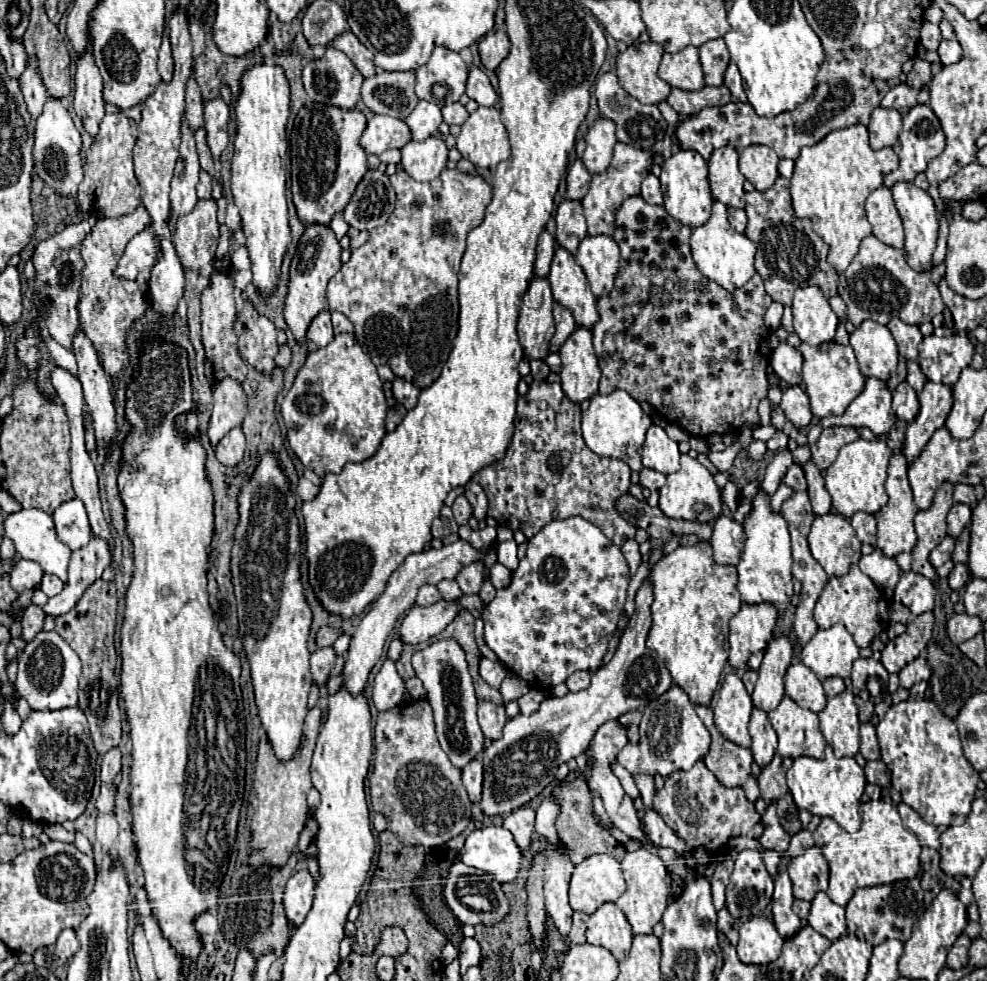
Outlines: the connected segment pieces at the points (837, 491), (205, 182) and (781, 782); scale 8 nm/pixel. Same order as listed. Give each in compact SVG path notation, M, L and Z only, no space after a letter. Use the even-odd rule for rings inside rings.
M858 439L854 443L844 445L836 461L828 467L824 477L826 489L832 495L832 507L848 519L858 511L864 511L864 513L880 511L888 501L884 483L886 483L886 469L888 469L890 457L892 457L892 449L886 445L886 441L880 441L880 439L878 441Z
M200 171L200 183L196 185L196 191L198 191L198 199L210 199L212 187L210 187L210 175L208 173Z
M776 753L772 763L766 765L758 777L758 785L762 791L762 799L766 805L770 805L770 801L778 801L782 795L788 793L786 787L786 769L782 767L782 757Z

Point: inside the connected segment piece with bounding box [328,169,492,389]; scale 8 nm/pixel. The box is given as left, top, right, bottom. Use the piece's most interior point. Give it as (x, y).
(400, 289)

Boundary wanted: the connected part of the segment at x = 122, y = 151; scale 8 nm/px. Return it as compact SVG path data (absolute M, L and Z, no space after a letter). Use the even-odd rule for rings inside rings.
M110 111L104 115L98 135L94 137L92 147L86 151L84 179L78 189L78 209L82 217L98 215L104 217L122 217L132 213L140 205L140 185L134 177L132 167L132 149L136 145L134 131L124 113Z

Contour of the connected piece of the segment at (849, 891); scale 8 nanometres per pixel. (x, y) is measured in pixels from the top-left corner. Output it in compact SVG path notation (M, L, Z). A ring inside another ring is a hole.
M884 799L862 803L860 815L862 827L856 833L846 833L830 817L824 817L814 831L816 847L820 847L822 855L830 865L830 889L826 891L826 895L842 907L860 887L874 887L900 879L912 879L920 871L920 841L912 831L904 827L894 803Z

